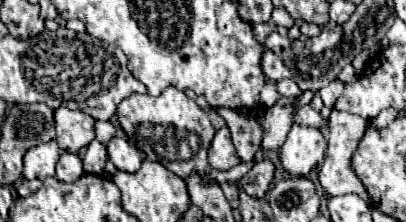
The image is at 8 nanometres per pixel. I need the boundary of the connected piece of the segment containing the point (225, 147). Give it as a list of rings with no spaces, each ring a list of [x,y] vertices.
[[[222,127],[216,131],[212,145],[208,149],[208,163],[218,171],[228,171],[230,167],[240,163],[236,149],[232,145],[232,139],[230,139],[228,127]]]

